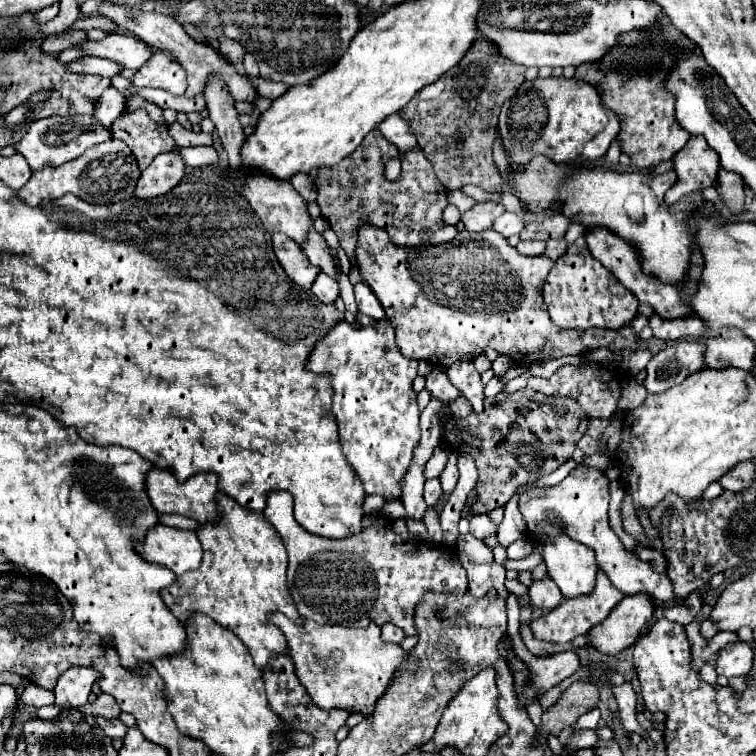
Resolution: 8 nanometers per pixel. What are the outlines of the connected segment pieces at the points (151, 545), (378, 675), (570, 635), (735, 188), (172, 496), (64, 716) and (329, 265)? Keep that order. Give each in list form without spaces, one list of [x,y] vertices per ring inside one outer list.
[[[155,524],[147,530],[143,542],[135,542],[135,550],[151,564],[159,564],[181,576],[201,564],[203,548],[191,530]]]
[[[271,612],[269,622],[281,628],[297,678],[319,708],[343,708],[371,716],[375,700],[387,690],[395,670],[401,666],[401,658],[407,658],[407,652],[397,644],[385,644],[379,638],[381,628],[377,624],[369,624],[367,628],[349,628],[317,624],[311,618],[303,618],[303,622],[297,624],[281,612]]]
[[[597,572],[597,588],[593,592],[589,592],[589,596],[579,596],[577,600],[565,600],[561,606],[557,606],[555,610],[551,610],[547,616],[531,622],[531,630],[533,636],[539,640],[547,640],[547,642],[569,642],[577,636],[587,634],[595,624],[599,624],[601,620],[607,618],[607,614],[613,610],[613,606],[619,604],[619,600],[625,594],[619,592],[617,588],[613,588],[613,584],[609,582],[609,578],[601,572]]]
[[[721,170],[717,184],[715,184],[715,190],[717,190],[719,198],[725,202],[725,206],[733,212],[733,216],[741,216],[745,212],[745,208],[743,208],[745,192],[743,192],[741,176],[737,176],[735,172]]]
[[[151,468],[145,478],[147,496],[153,504],[153,508],[161,514],[183,514],[187,518],[193,518],[197,522],[209,522],[217,520],[217,508],[215,508],[215,494],[217,494],[217,476],[213,472],[209,474],[195,474],[187,482],[179,482],[173,472]]]
[[[71,668],[65,674],[59,676],[59,682],[55,686],[55,704],[67,704],[69,708],[65,708],[65,712],[61,712],[61,716],[57,716],[55,722],[81,722],[83,714],[81,714],[81,706],[87,704],[87,698],[91,694],[91,686],[93,682],[99,678],[99,672],[89,668]]]
[[[311,230],[309,234],[309,240],[303,244],[303,252],[307,254],[307,258],[311,260],[311,264],[319,266],[321,272],[325,272],[327,276],[333,276],[335,280],[339,278],[339,268],[337,268],[337,262],[331,254],[331,248],[327,246],[325,238],[319,236],[315,230]]]

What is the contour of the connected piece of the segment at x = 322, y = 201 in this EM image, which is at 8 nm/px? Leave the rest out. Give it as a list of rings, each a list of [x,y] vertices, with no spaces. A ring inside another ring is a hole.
[[[379,130],[369,132],[361,142],[357,152],[349,154],[337,168],[321,168],[315,186],[319,192],[317,204],[321,214],[327,218],[331,230],[337,234],[341,248],[347,252],[353,262],[355,252],[355,236],[357,236],[357,220],[367,220],[383,230],[387,230],[389,238],[397,246],[417,248],[425,244],[445,244],[453,240],[459,230],[443,222],[443,208],[447,206],[447,190],[441,188],[433,166],[425,160],[421,148],[399,154],[395,144],[391,144]],[[401,156],[401,176],[395,182],[385,180],[383,168],[387,160]]]

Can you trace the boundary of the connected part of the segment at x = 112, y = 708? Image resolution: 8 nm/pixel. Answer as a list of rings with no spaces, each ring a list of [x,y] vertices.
[[[99,694],[95,704],[91,704],[91,716],[103,716],[103,718],[117,718],[121,714],[121,708],[109,694]]]

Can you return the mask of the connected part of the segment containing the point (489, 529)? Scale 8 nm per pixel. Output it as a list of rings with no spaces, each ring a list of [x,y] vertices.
[[[485,514],[472,517],[471,521],[471,534],[479,540],[483,540],[485,536],[489,536],[497,530],[497,526],[493,526]]]

